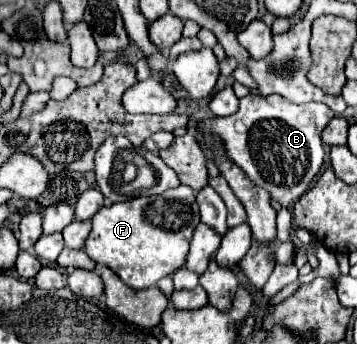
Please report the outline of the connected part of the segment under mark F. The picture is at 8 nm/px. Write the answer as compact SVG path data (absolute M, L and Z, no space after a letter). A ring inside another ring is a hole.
M180 184L180 188L166 190L158 196L138 196L100 208L92 218L92 232L86 240L84 252L96 264L114 270L124 284L142 290L184 266L198 222L200 210L196 194L192 188Z

